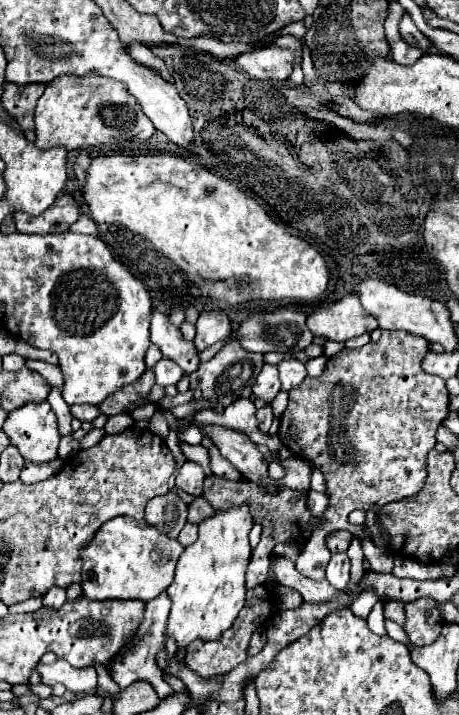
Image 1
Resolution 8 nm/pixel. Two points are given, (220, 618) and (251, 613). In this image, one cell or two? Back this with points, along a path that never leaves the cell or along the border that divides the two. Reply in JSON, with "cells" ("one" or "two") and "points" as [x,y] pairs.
{"cells":"two","points":[[186,648],[196,640],[212,641],[218,639],[220,634],[234,623],[240,610],[244,607],[247,600],[247,589]]}

